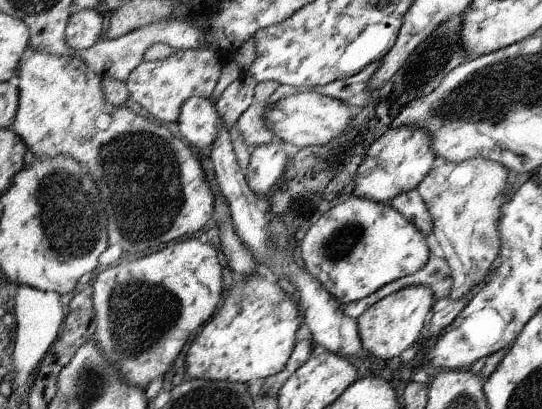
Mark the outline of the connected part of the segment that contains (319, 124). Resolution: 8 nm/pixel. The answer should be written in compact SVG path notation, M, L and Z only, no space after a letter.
M305 89L295 95L276 101L265 112L265 126L273 132L274 136L281 138L285 145L292 144L292 146L300 146L301 148L323 145L331 141L331 138L338 137L346 129L350 129L350 124L354 121L358 110L338 99Z

